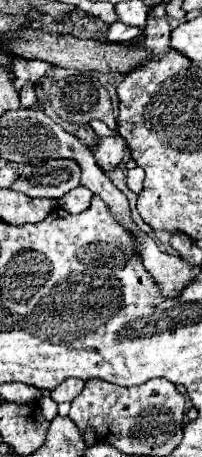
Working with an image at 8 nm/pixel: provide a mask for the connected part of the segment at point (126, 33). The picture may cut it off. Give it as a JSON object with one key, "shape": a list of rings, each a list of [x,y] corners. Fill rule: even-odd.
{"shape":[[[114,23],[110,25],[108,29],[108,41],[112,43],[128,43],[128,41],[134,41],[136,37],[140,37],[144,33],[142,27],[132,27],[132,25],[126,25],[126,23]]]}

